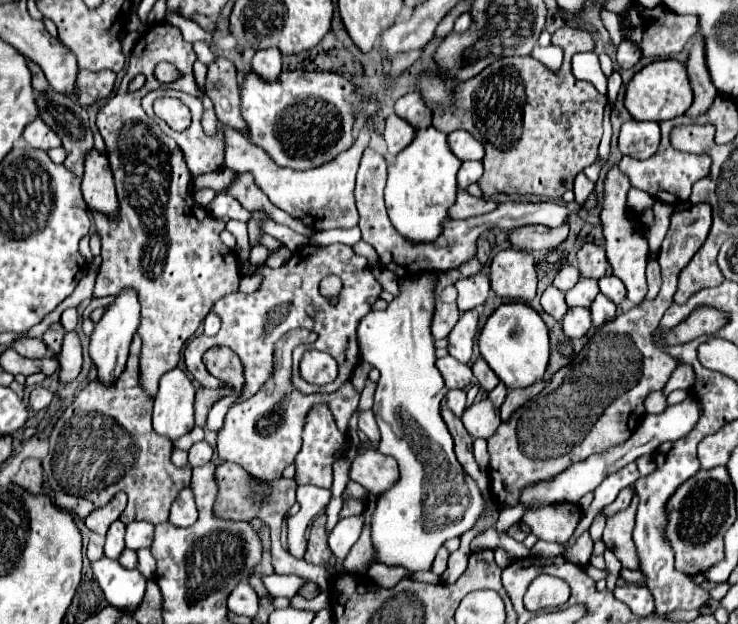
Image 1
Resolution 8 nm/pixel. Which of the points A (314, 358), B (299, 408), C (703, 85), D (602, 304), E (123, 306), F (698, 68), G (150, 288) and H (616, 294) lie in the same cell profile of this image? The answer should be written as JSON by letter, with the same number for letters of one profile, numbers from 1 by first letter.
{"A":1,"B":2,"C":3,"D":4,"E":5,"F":3,"G":6,"H":7}

